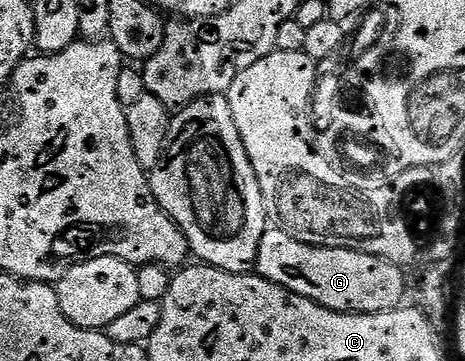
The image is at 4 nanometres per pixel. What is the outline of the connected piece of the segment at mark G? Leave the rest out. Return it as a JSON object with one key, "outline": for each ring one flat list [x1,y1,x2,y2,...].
{"outline":[[274,226,261,238,255,268,269,282,335,312,387,312,400,307,405,296,405,272,400,265,353,250,306,244]]}

